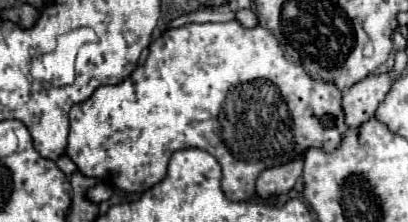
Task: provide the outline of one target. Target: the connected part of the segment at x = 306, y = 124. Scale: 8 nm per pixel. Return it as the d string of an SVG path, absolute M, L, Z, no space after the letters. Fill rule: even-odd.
M207 22L207 24L185 24L179 28L171 28L167 30L159 40L155 40L149 46L149 58L143 66L139 66L127 80L123 80L123 84L117 86L101 86L89 100L77 104L75 108L71 108L69 118L71 118L71 132L69 132L69 158L77 164L79 172L85 176L93 176L93 178L101 178L101 180L109 180L111 184L115 184L117 188L125 190L125 192L145 192L151 186L155 186L157 182L161 182L167 174L167 162L171 158L173 152L177 150L185 150L185 148L199 148L205 152L211 152L221 168L223 168L223 192L229 200L233 202L241 202L241 200L249 200L255 196L255 180L257 176L265 170L271 168L275 164L285 164L287 160L293 160L295 156L301 156L303 152L307 152L309 148L323 148L323 150L335 150L339 146L341 134L347 130L345 122L343 122L343 112L341 112L341 94L333 84L319 84L315 80L311 80L305 70L301 68L301 64L291 64L283 58L283 52L275 40L275 36L271 36L271 32L263 26L255 26L255 28L245 28L243 24L235 22ZM329 116L333 120L331 126L327 126L323 122L323 118Z

